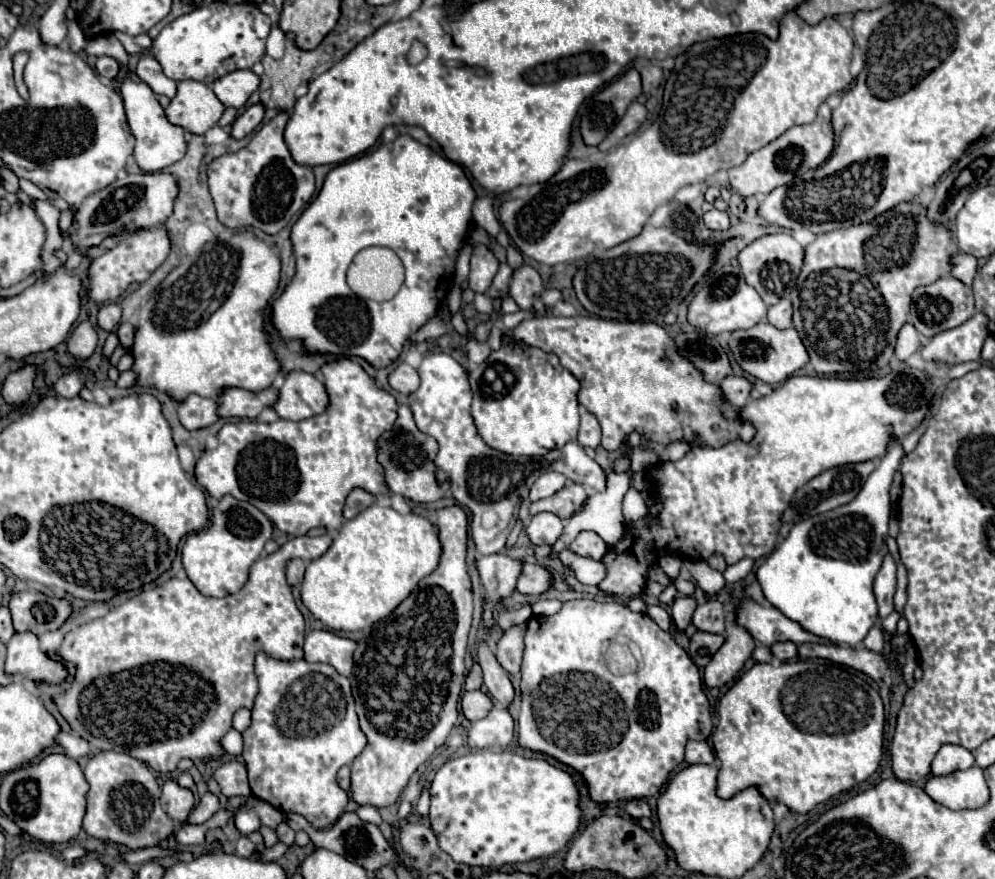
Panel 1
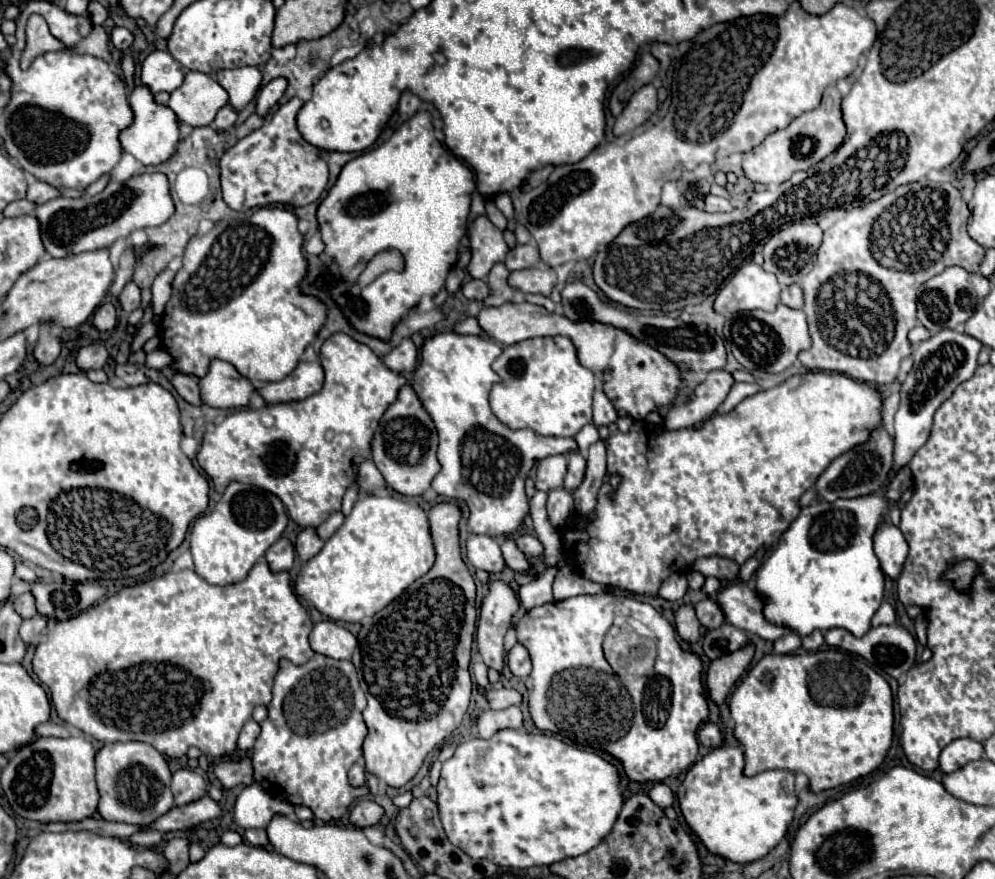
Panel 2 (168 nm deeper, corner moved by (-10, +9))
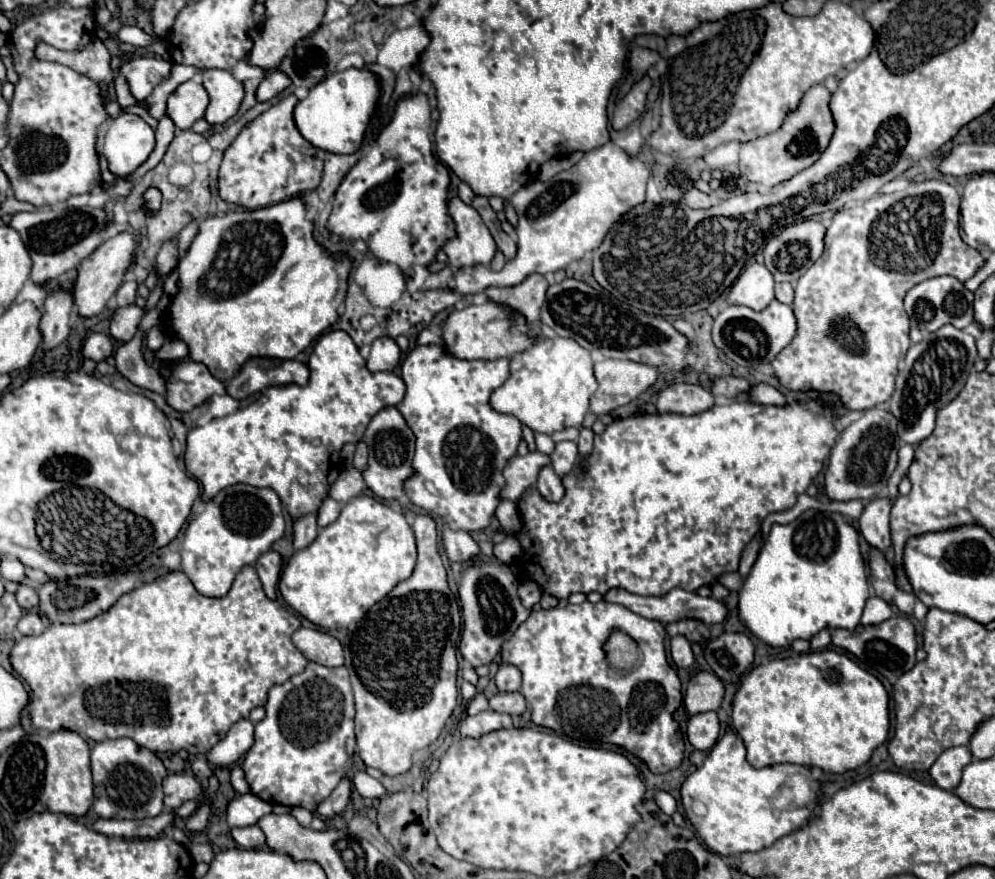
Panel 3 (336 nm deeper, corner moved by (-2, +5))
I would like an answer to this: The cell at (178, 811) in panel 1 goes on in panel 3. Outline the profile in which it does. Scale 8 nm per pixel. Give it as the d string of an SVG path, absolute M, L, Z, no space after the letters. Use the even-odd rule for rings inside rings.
M169 774L163 780L163 794L165 794L165 808L175 810L187 800L197 800L203 790L201 784L189 774Z

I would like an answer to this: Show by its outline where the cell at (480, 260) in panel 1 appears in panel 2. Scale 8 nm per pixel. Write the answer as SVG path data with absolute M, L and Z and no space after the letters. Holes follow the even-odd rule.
M477 216L469 224L467 232L469 232L469 250L471 250L471 262L467 270L473 278L485 280L493 264L505 262L509 248L503 240L503 232L495 228L487 216Z

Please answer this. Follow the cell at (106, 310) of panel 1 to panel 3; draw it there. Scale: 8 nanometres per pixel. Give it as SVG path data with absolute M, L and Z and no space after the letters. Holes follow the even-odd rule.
M125 279L119 286L115 298L119 306L129 306L135 302L135 292L137 292L137 282L132 279Z

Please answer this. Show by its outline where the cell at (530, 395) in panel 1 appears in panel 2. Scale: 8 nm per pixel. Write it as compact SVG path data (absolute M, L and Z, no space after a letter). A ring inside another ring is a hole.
M567 336L531 338L531 340L523 340L519 344L507 346L503 350L503 354L495 360L493 368L501 376L501 382L495 384L489 394L491 410L509 428L513 428L513 430L531 428L543 436L567 438L567 436L575 436L585 424L593 422L591 402L593 402L593 390L597 386L597 380L589 368L581 366L581 362L577 358L577 348Z

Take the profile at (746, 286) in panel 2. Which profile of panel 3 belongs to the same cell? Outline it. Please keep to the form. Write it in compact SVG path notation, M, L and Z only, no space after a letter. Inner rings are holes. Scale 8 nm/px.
M749 262L739 278L733 282L731 292L727 296L729 304L749 306L753 310L763 310L769 306L773 296L773 276L759 262Z

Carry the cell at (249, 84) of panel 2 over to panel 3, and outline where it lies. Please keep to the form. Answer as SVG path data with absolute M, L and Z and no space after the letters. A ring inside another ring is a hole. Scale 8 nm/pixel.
M205 70L203 86L211 98L205 112L205 120L209 124L225 124L237 114L245 96L241 80L237 80L227 70Z

